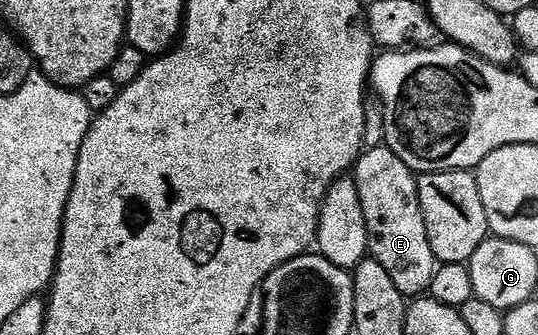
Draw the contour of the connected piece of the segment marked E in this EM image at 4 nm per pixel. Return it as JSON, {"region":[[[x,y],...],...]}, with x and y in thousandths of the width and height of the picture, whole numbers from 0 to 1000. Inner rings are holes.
{"region":[[[704,433],[706,439],[686,436],[682,448],[671,460],[664,475],[658,501],[658,531],[665,552],[665,588],[673,588],[673,636],[680,636],[680,684],[684,687],[684,758],[690,770],[699,773],[710,800],[717,803],[717,812],[725,815],[725,830],[732,839],[732,854],[740,860],[753,887],[781,887],[790,878],[801,860],[803,830],[810,812],[814,794],[810,770],[807,767],[807,743],[799,743],[799,707],[792,707],[792,660],[784,648],[784,612],[781,609],[781,591],[777,588],[777,552],[773,537],[777,531],[775,513],[766,510],[755,493],[755,481],[747,481],[747,469],[740,469],[740,457],[732,457],[719,433]]]}

